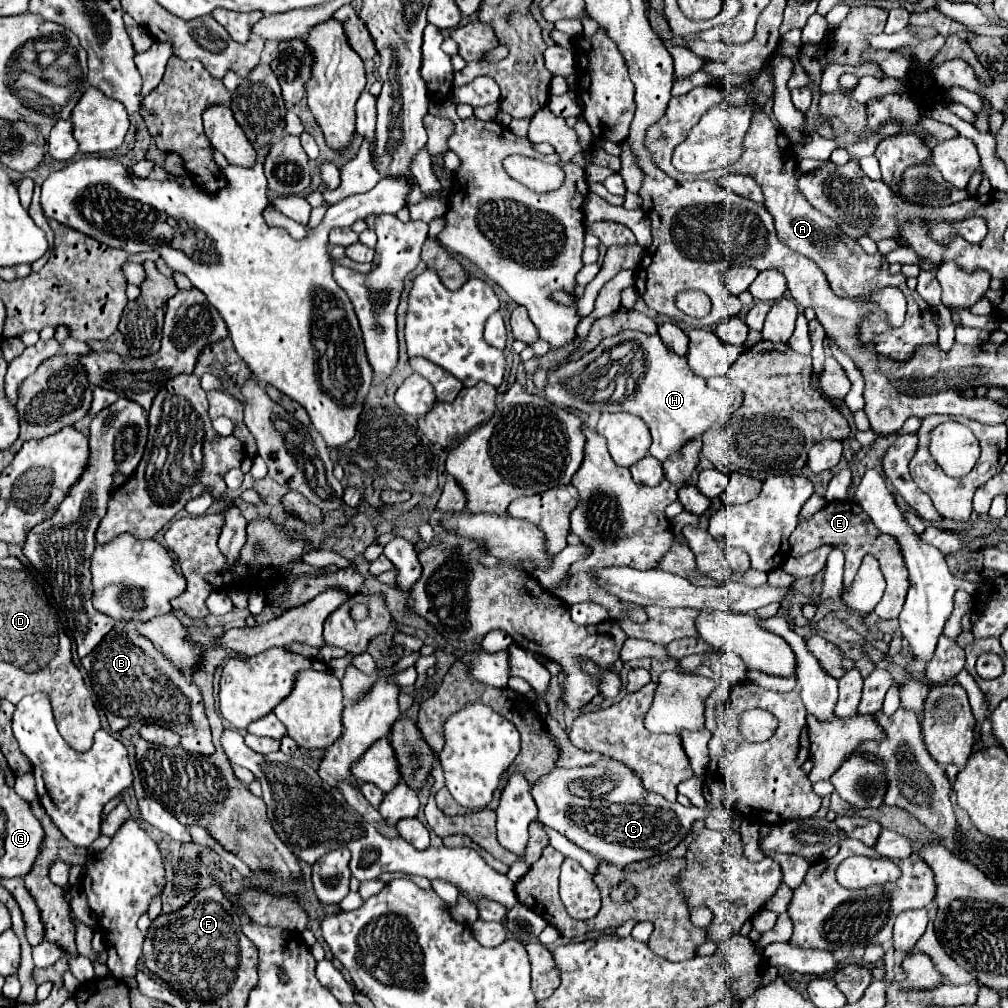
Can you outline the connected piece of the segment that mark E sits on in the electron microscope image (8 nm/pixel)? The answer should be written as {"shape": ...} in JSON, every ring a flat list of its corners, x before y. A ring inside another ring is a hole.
{"shape":[[849,500,847,502,827,502,809,520,799,520,799,526,793,530,793,534,789,538,789,544,791,544,793,556,803,556,803,554,807,554,807,552,811,552,823,544,839,546,845,554,845,580,843,580,845,588,849,588,853,584,853,576,855,576,863,556,875,554,875,558,881,562,881,570,883,570,883,576,887,580,885,594,883,594,881,602,875,606,875,614,883,620,899,616,899,612,903,608,903,600,905,600,907,590,909,590,907,568,905,568,905,558,901,554,901,544,897,542,895,536,879,532,879,528,873,524,873,520,869,520,869,516,865,516,865,512,861,510,859,504,849,502]]}

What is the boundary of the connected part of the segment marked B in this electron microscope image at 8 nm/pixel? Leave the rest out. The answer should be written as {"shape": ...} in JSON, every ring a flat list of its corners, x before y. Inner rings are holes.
{"shape":[[115,624,113,630,105,636,105,640,101,640,101,644,89,656,83,658,83,668,91,678,91,686,99,698,99,706,105,712,113,732,119,732,125,726,135,724,157,724,163,728,171,728,173,732,179,732,181,746,187,752,203,756,215,752,199,688,191,680,181,676,181,672,177,672,177,668,173,668,173,664,169,664,169,660,165,660,165,656,161,656,161,652,157,652,157,648,153,648,149,640,137,634,135,624]]}

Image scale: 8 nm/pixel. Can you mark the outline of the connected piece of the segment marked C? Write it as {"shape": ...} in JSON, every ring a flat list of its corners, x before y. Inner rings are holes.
{"shape":[[619,762,585,768,555,768,531,786,537,804,537,818,563,834,589,854,619,868,653,856,669,854,691,830,695,820,707,818,707,810,667,802,655,792,647,792,637,774]]}

